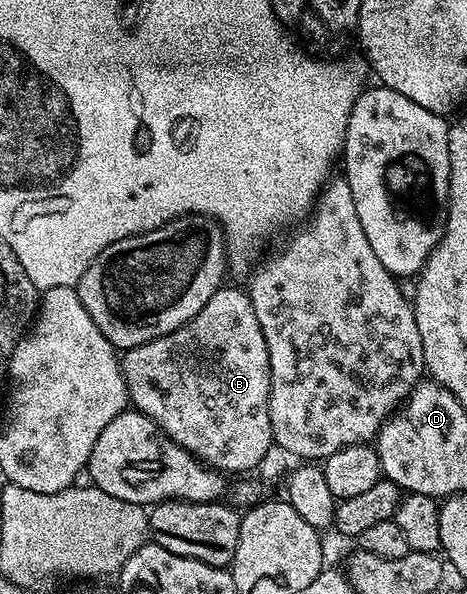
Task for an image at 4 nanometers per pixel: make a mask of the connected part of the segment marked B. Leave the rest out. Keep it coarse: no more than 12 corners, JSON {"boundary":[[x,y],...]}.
{"boundary":[[245,288],[121,354],[129,404],[211,469],[274,445]]}

